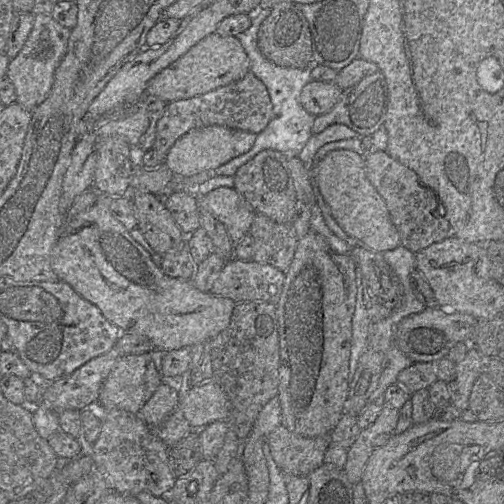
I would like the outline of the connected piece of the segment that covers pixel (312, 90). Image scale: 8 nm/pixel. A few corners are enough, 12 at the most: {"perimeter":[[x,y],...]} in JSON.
{"perimeter":[[311,81],[300,103],[317,117],[336,105],[336,83]]}

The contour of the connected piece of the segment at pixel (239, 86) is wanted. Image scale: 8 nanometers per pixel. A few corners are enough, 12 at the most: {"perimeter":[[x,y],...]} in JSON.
{"perimeter":[[252,72],[204,95],[169,102],[152,149],[166,157],[194,129],[254,134],[273,117]]}

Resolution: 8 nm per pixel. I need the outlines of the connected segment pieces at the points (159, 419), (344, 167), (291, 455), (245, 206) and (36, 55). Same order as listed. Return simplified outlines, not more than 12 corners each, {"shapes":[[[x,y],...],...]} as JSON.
{"shapes":[[[161,383],[137,415],[159,426],[181,394]],[[334,150],[315,186],[362,246],[401,245],[365,156]],[[283,425],[266,436],[282,472],[307,476],[325,463],[330,434],[307,438]],[[219,187],[200,204],[234,244],[249,234],[256,211],[234,188]],[[36,14],[6,77],[17,103],[49,95],[71,29]]]}

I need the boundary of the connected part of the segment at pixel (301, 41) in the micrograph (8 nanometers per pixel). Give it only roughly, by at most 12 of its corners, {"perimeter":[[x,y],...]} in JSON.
{"perimeter":[[275,4],[260,25],[262,56],[279,67],[313,66],[300,9]]}

